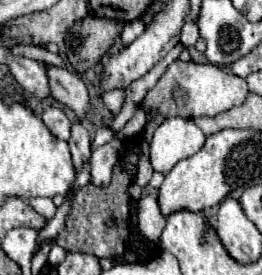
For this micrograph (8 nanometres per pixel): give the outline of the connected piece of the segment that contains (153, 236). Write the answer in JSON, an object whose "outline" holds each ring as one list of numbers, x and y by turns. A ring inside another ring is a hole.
{"outline":[[154,194,142,196,138,200,138,226,144,238,154,244,160,244,160,232,164,230,164,224,166,224,166,218,160,212,156,196]]}

